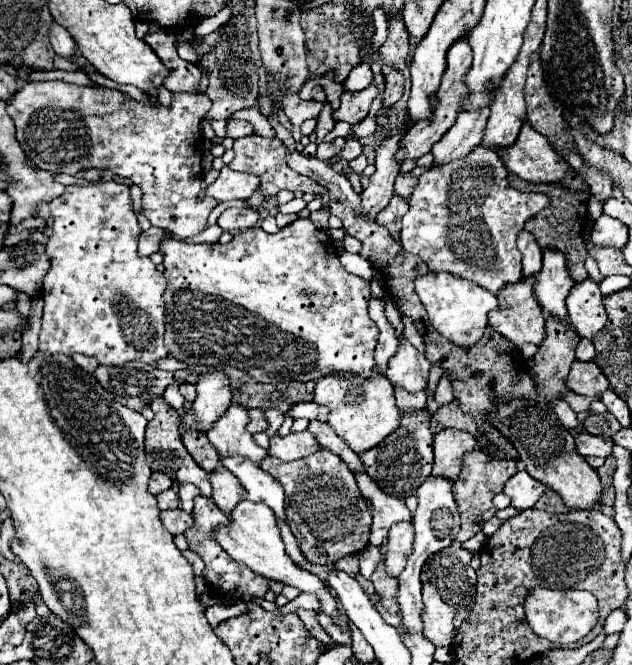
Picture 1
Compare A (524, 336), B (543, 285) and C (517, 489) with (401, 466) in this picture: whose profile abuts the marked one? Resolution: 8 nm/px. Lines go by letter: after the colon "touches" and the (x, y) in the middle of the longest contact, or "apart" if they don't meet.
A: apart
B: apart
C: apart

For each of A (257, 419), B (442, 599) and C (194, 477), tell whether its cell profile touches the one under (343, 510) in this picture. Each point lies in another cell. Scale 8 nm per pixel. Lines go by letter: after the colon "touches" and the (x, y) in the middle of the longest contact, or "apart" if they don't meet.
A: apart
B: apart
C: apart

